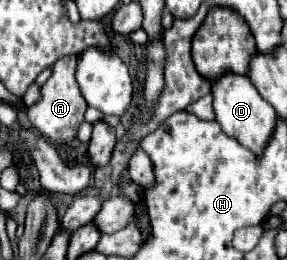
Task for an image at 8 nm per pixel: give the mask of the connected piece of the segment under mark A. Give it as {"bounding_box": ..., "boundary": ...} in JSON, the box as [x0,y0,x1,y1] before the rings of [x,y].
{"bounding_box":[28,56,88,144],"boundary":[[[64,56],[52,66],[52,76],[46,80],[46,84],[40,88],[40,100],[28,108],[28,120],[32,126],[36,126],[42,134],[66,144],[76,136],[76,130],[80,122],[84,120],[84,112],[88,108],[86,100],[80,94],[80,88],[74,78],[76,70],[76,58],[74,56]]]}

